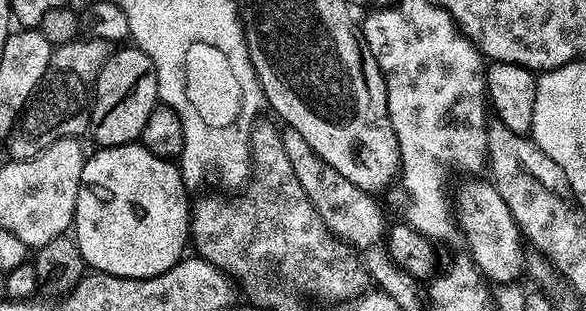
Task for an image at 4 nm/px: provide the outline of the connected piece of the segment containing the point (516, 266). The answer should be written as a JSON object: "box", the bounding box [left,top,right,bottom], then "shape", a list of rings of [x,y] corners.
{"box":[455,177,525,281],"shape":[[[469,177],[465,184],[457,191],[455,199],[455,227],[465,238],[469,246],[468,258],[472,259],[473,266],[488,280],[517,281],[523,275],[525,267],[521,230],[511,217],[511,209],[507,209],[507,201],[499,197],[499,189],[494,187],[488,178]]]}

